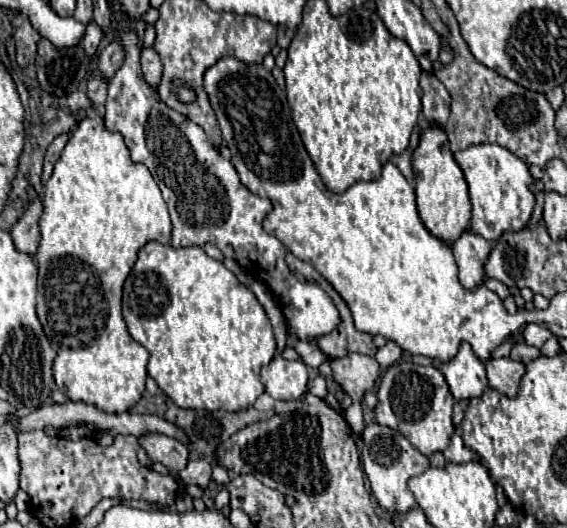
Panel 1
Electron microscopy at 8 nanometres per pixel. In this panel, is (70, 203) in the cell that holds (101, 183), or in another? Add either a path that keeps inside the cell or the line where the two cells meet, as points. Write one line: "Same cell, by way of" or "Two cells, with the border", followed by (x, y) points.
Same cell, by way of (71, 204)

